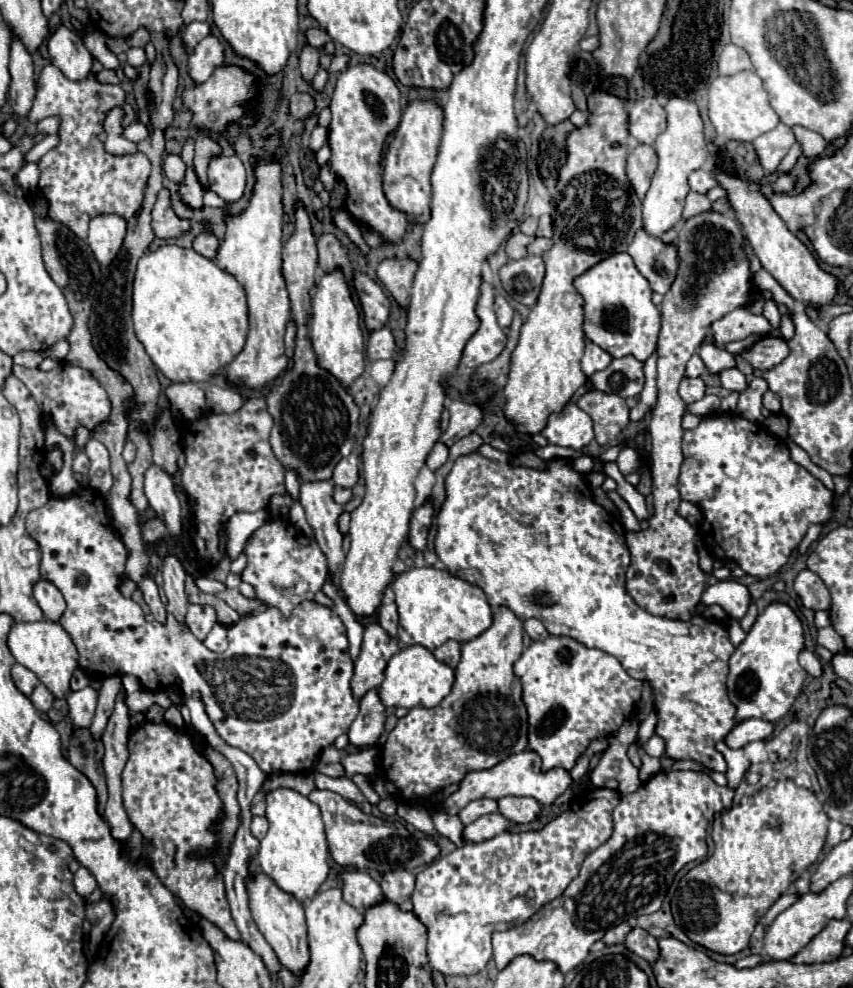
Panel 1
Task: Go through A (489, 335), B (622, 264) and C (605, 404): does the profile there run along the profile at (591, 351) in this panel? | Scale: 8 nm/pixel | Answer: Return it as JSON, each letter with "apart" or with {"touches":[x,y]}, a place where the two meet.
{"A":"apart","B":{"touches":[601,348]},"C":"apart"}

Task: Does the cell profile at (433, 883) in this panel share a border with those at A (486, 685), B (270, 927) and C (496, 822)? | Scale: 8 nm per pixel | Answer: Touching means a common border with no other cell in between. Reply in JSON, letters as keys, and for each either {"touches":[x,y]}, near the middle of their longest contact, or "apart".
{"A":"apart","B":"apart","C":{"touches":[488,838]}}

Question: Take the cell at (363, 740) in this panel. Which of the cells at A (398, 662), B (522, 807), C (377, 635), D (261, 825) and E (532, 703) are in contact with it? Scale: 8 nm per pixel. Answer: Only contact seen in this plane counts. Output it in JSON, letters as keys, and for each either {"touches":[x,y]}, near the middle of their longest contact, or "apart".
{"A":{"touches":[379,698]},"B":"apart","C":{"touches":[367,692]},"D":"apart","E":"apart"}

